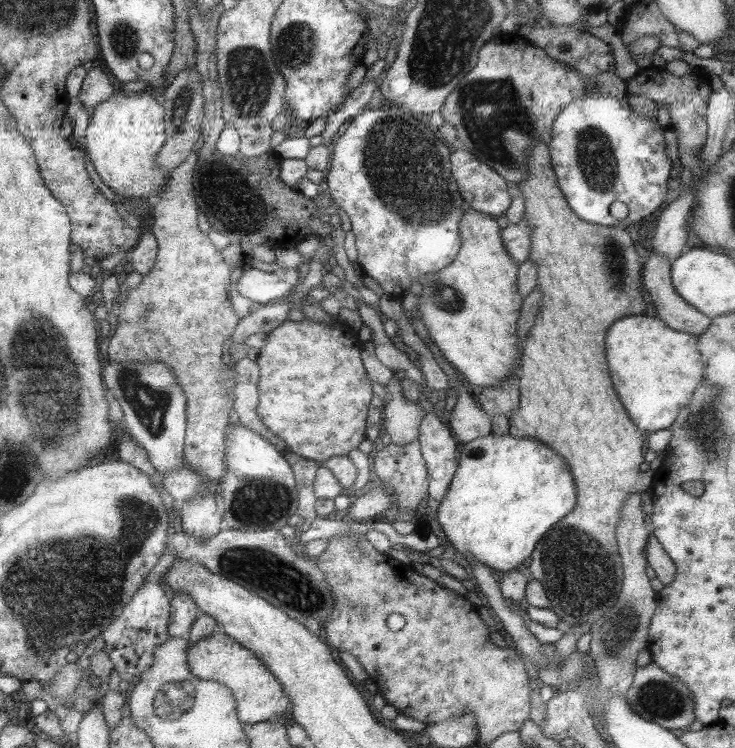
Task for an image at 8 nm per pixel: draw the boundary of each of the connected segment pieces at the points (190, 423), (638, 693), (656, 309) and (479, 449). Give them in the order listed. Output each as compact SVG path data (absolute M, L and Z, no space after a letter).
M191 151L180 165L168 171L168 180L152 201L151 232L157 243L156 261L151 270L142 276L141 281L127 292L125 300L118 301L115 331L110 336L107 354L108 359L115 362L125 359L141 363L161 361L167 367L171 367L175 381L181 387L181 393L185 395L186 427L182 450L184 464L199 474L206 484L219 484L225 472L225 426L229 422L229 415L236 413L231 412L231 400L223 398L221 388L217 386L217 372L223 354L221 346L235 329L237 318L231 310L231 304L227 304L225 294L227 276L232 270L222 256L215 256L217 254L215 246L211 246L209 238L197 228L196 200L193 196L191 178L195 160L197 152Z
M650 660L645 666L636 666L633 672L632 684L624 693L625 701L641 718L665 727L668 731L681 732L689 728L689 724L696 718L695 705L692 694L679 678L657 666Z
M651 252L642 273L649 302L653 302L652 316L659 318L671 330L695 337L707 329L711 320L675 293L670 281L670 263L665 258Z
M487 434L459 445L455 474L436 508L437 522L445 538L469 564L473 558L496 575L522 568L522 562L531 558L540 538L576 505L575 479L568 463L553 449L529 437Z

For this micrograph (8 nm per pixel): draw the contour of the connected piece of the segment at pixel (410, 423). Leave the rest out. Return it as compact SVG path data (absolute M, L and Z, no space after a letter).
M393 371L393 378L385 385L389 400L381 407L382 431L390 436L391 443L405 446L418 440L421 420L427 412L415 399L403 395L400 380Z

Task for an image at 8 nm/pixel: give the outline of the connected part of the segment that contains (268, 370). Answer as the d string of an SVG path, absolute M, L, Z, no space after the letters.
M307 318L300 321L286 319L266 334L265 344L259 349L255 364L258 366L259 374L256 386L259 398L257 399L257 416L261 418L261 422L269 429L269 432L285 442L286 450L299 455L301 458L315 461L319 463L319 466L322 466L323 462L331 457L337 455L347 456L347 452L351 452L363 440L363 436L365 436L365 418L367 418L367 408L369 408L369 398L371 398L371 386L369 386L369 380L367 380L365 370L361 366L359 342L355 340L355 332L351 327L343 332L339 328L331 328L331 326L325 326L325 324L313 324L313 321Z

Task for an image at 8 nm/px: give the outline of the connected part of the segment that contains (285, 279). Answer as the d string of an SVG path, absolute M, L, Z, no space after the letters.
M274 266L272 272L264 272L258 269L247 269L231 288L237 290L239 296L243 296L252 301L255 305L264 305L269 301L280 300L297 287L303 274L302 268L289 269Z

